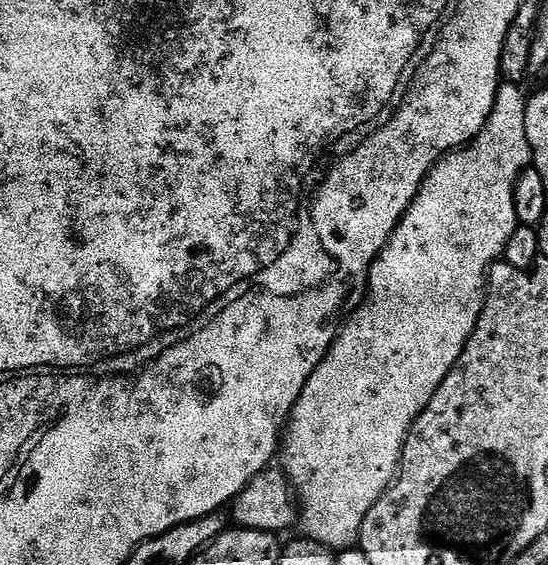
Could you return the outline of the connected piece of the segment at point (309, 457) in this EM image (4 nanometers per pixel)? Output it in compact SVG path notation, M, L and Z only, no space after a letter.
M501 82L494 101L494 109L486 125L478 133L478 137L466 147L449 151L430 169L410 209L400 218L400 224L396 226L382 253L374 261L368 274L368 285L362 302L347 316L346 322L336 332L332 348L326 353L318 369L310 373L310 381L306 381L298 401L292 406L292 413L288 417L288 425L282 436L282 459L284 455L282 470L292 482L294 494L298 500L298 523L299 526L304 526L303 534L322 545L333 549L348 549L359 540L362 521L366 521L366 513L374 509L374 505L386 494L399 472L400 458L404 456L404 442L414 421L424 412L426 405L430 405L434 393L438 393L438 385L442 385L450 369L454 369L466 341L474 333L476 322L484 308L486 280L490 274L490 268L503 256L506 245L518 226L514 213L512 186L516 184L525 167L532 163L530 141L526 137L526 109L529 96L524 95L524 89L523 86L514 83Z

